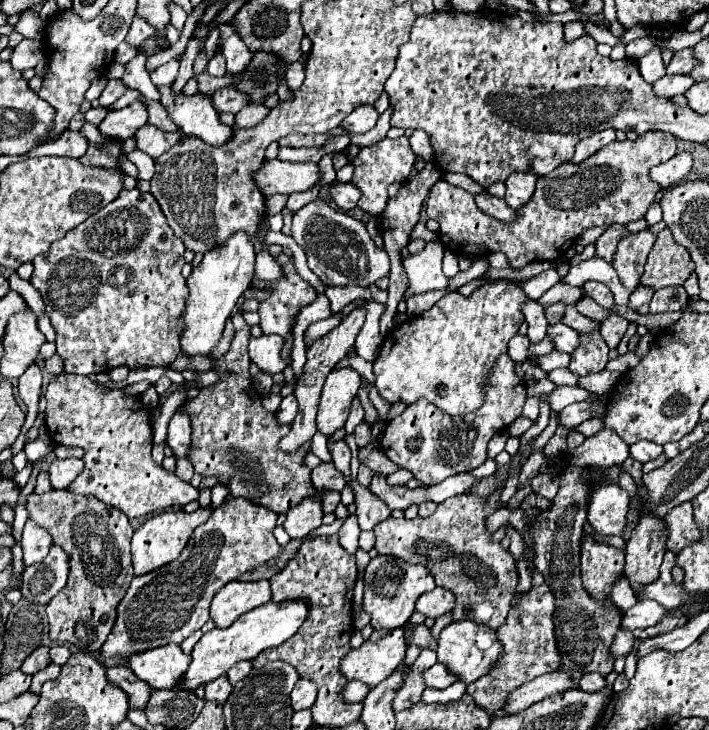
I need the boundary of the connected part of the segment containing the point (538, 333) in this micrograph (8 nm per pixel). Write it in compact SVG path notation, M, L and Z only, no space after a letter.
M528 299L524 303L524 315L526 315L526 323L528 323L530 343L540 343L544 339L546 327L548 327L548 321L544 317L544 311L542 311L540 303L534 301L534 299Z

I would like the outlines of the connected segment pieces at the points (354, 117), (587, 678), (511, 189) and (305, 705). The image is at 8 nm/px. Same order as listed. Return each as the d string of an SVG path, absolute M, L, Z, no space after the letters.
M360 105L340 123L340 127L346 129L348 133L366 133L376 125L376 119L378 113L372 105Z
M584 673L582 677L580 677L580 681L578 681L578 687L582 689L582 691L588 691L588 693L596 693L596 691L600 691L602 687L604 687L604 677L600 675L600 673Z
M512 173L504 185L506 185L506 203L512 207L512 209L518 209L522 207L530 197L532 197L532 191L534 191L534 185L536 185L536 175L532 173Z
M298 679L292 693L290 693L290 701L292 701L292 709L294 711L302 711L302 709L310 709L316 701L316 693L318 687L308 681L308 679Z

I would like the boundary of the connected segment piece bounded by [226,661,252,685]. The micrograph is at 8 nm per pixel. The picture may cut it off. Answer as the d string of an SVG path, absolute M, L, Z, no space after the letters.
M240 661L240 663L236 663L236 667L232 667L232 669L226 673L226 677L228 677L228 681L234 685L236 681L244 679L250 671L252 671L252 663L250 663L250 661Z

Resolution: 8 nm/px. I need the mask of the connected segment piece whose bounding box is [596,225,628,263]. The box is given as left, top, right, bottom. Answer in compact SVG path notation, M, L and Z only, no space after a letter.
M610 225L610 229L596 241L596 255L610 263L612 251L616 251L616 243L618 243L620 235L626 235L626 233L628 231L626 231L624 225Z

